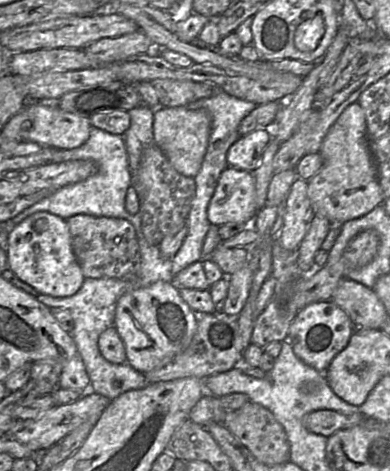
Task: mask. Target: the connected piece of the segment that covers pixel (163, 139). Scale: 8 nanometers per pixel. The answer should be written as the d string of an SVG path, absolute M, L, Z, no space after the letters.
M185 106L154 110L154 143L162 150L174 169L187 177L195 177L206 154L211 131L211 117L206 110L190 110Z

